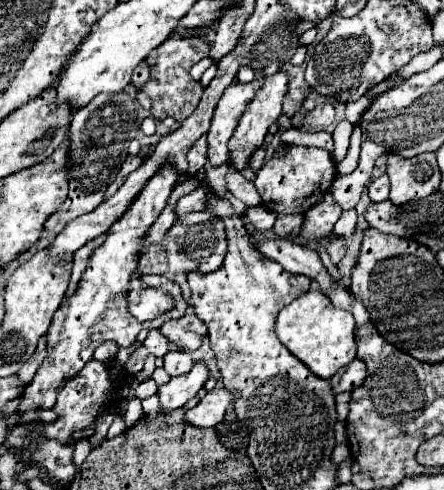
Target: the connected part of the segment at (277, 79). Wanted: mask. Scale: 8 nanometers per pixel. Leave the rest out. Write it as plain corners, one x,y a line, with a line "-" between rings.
278,70
276,74
264,78
262,88
256,92
254,100
246,106
246,110
244,110
244,114
240,118
240,124
238,124
238,128
234,132
234,136
230,138
230,162
232,162
234,168
242,170
248,164
250,154
262,144
268,128
282,116
282,102
286,98
286,94
288,94
288,72

